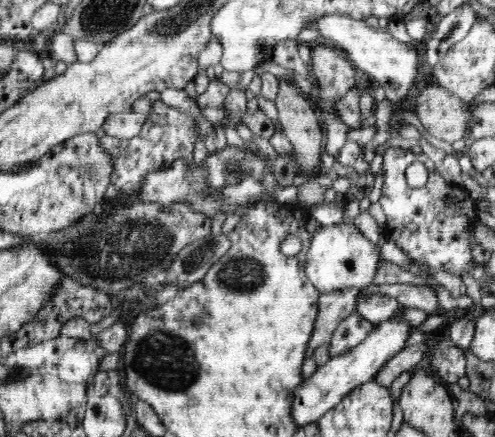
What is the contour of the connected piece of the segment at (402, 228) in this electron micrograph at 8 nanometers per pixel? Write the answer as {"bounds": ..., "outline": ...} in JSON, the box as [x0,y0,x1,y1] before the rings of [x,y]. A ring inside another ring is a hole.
{"bounds":[379,147,479,277],"outline":[[[389,147],[383,153],[383,174],[384,180],[381,189],[379,202],[385,211],[385,238],[397,244],[404,254],[420,265],[427,276],[437,271],[448,271],[453,275],[461,277],[467,273],[475,272],[478,274],[479,269],[473,253],[471,252],[471,241],[469,240],[469,229],[472,229],[477,221],[478,209],[476,208],[476,200],[469,196],[460,185],[448,182],[439,172],[429,157],[423,155],[422,152],[413,152],[405,148]],[[414,161],[421,161],[421,165],[426,165],[428,169],[428,180],[423,187],[413,188],[405,181],[405,169],[409,169],[409,165],[413,165]]]}

